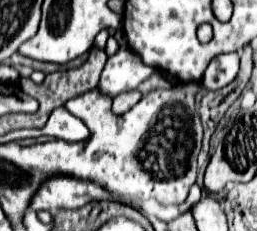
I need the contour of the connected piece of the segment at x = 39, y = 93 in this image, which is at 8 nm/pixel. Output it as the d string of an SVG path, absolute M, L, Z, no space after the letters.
M93 48L89 54L89 60L75 70L63 70L47 74L43 84L35 84L29 78L23 78L21 90L33 98L39 100L38 110L49 110L63 106L67 100L89 92L97 86L99 74L107 62L107 54L99 48Z

